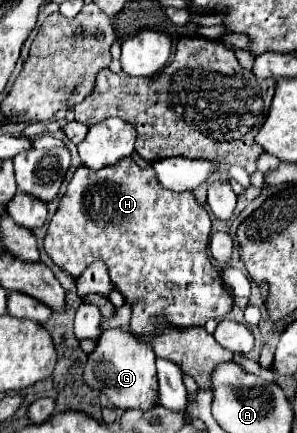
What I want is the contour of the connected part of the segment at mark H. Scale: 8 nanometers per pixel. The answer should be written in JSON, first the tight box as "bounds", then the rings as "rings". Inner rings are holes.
{"bounds":[44,156,232,334],"rings":[[[124,156],[116,164],[100,170],[80,166],[74,172],[50,220],[44,250],[72,278],[78,278],[96,260],[106,262],[114,286],[120,288],[126,302],[132,302],[132,330],[152,334],[156,316],[164,316],[172,326],[204,326],[210,318],[220,320],[232,308],[232,294],[224,288],[216,266],[210,262],[208,238],[210,216],[192,192],[170,192],[162,188],[152,168],[140,168],[130,156]]]}

